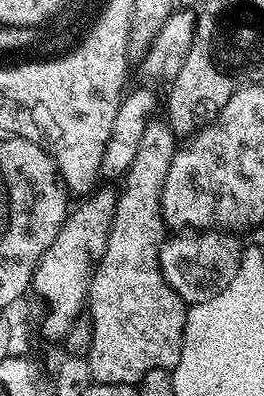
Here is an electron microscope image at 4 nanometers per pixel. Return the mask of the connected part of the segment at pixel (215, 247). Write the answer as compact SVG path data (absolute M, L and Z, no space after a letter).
M197 232L182 238L185 239L174 250L172 241L169 240L161 246L161 274L165 277L165 283L181 297L182 302L210 302L219 292L223 292L223 288L227 288L227 284L231 284L231 280L235 280L235 272L241 263L242 247L237 247L237 242L233 239L236 237L229 232Z

